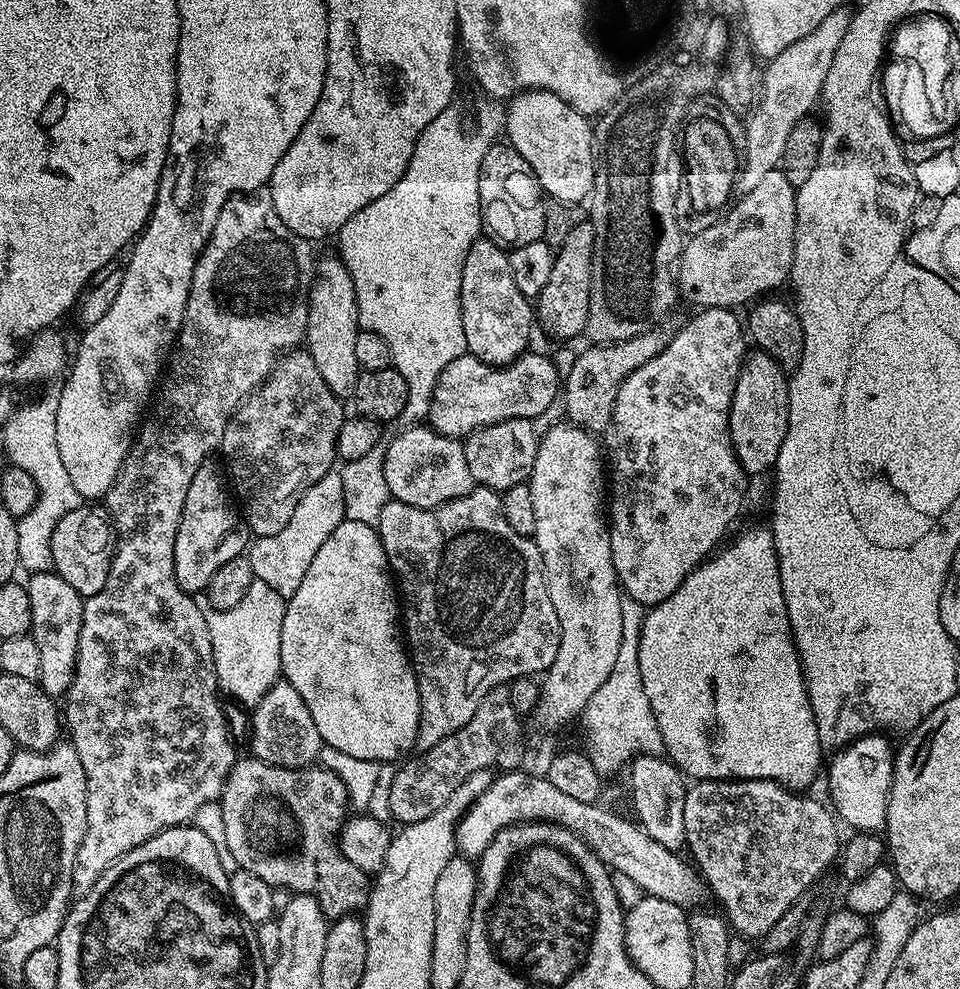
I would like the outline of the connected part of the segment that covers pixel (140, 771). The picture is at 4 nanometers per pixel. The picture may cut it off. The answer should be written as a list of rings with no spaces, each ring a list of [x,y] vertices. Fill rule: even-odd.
[[[257,190],[232,196],[218,214],[218,222],[214,222],[212,237],[204,245],[199,260],[196,261],[196,269],[192,275],[190,294],[184,311],[184,322],[180,325],[180,334],[176,338],[174,351],[166,364],[166,371],[158,384],[158,391],[154,396],[154,403],[147,413],[146,419],[139,425],[135,433],[132,447],[128,449],[128,456],[124,459],[120,472],[116,475],[116,482],[106,497],[106,507],[112,516],[112,523],[116,526],[116,553],[110,566],[110,574],[106,578],[106,586],[98,594],[87,597],[84,600],[82,610],[82,630],[78,638],[78,658],[76,659],[76,676],[66,693],[68,705],[63,705],[62,720],[72,731],[71,743],[76,749],[78,758],[82,758],[82,770],[86,770],[86,786],[88,797],[86,798],[86,830],[82,842],[78,846],[78,854],[74,862],[74,874],[72,875],[72,895],[79,898],[86,895],[90,886],[102,878],[102,874],[118,858],[125,856],[131,848],[142,846],[152,836],[157,836],[165,828],[184,826],[195,817],[196,811],[202,806],[219,801],[226,778],[230,774],[232,765],[238,759],[238,753],[232,749],[228,741],[228,724],[224,721],[224,712],[220,709],[221,693],[218,691],[216,682],[216,667],[212,657],[212,643],[210,642],[210,630],[206,626],[206,618],[203,614],[188,616],[189,593],[184,592],[178,586],[174,574],[174,538],[178,534],[178,522],[182,518],[182,506],[186,502],[186,490],[198,474],[198,466],[209,459],[219,449],[222,436],[228,425],[228,420],[236,413],[237,408],[247,400],[250,393],[256,391],[265,380],[272,374],[272,369],[278,363],[278,357],[295,349],[296,344],[305,339],[308,335],[308,294],[314,279],[314,256],[312,260],[313,245],[294,234],[278,218],[274,210],[272,193],[268,190]],[[168,644],[168,672],[164,669],[164,660],[160,657],[160,648]],[[156,739],[160,745],[152,744]],[[170,767],[176,771],[176,780],[172,780]]]

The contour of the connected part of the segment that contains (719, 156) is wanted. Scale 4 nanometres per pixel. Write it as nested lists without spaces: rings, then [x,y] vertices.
[[[700,116],[690,120],[682,128],[682,192],[688,195],[688,204],[694,211],[719,213],[734,196],[738,148],[719,119]]]

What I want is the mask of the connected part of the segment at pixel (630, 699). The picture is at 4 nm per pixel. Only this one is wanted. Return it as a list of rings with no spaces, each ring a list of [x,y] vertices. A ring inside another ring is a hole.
[[[621,595],[620,605],[622,642],[618,642],[618,659],[614,661],[610,674],[606,674],[606,682],[602,682],[598,690],[594,690],[582,713],[584,740],[588,743],[586,753],[590,762],[594,762],[594,770],[598,770],[601,778],[614,775],[619,768],[627,769],[641,753],[664,752],[662,734],[650,710],[650,698],[646,698],[646,690],[642,686],[642,670],[638,670],[640,626],[644,623],[646,608],[625,595]]]

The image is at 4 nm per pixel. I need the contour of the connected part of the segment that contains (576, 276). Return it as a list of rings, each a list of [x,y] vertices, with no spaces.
[[[585,218],[566,237],[566,242],[555,249],[554,267],[550,269],[550,278],[542,290],[542,294],[535,297],[534,316],[540,324],[552,336],[557,336],[560,340],[572,340],[576,335],[581,335],[586,326],[586,318],[590,310],[590,290],[592,289],[592,263],[594,262],[594,226],[591,219]]]

